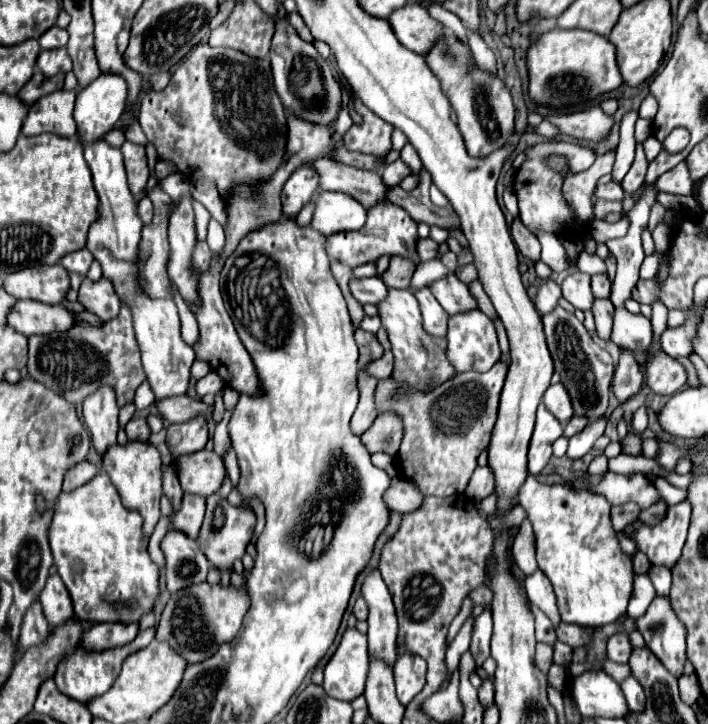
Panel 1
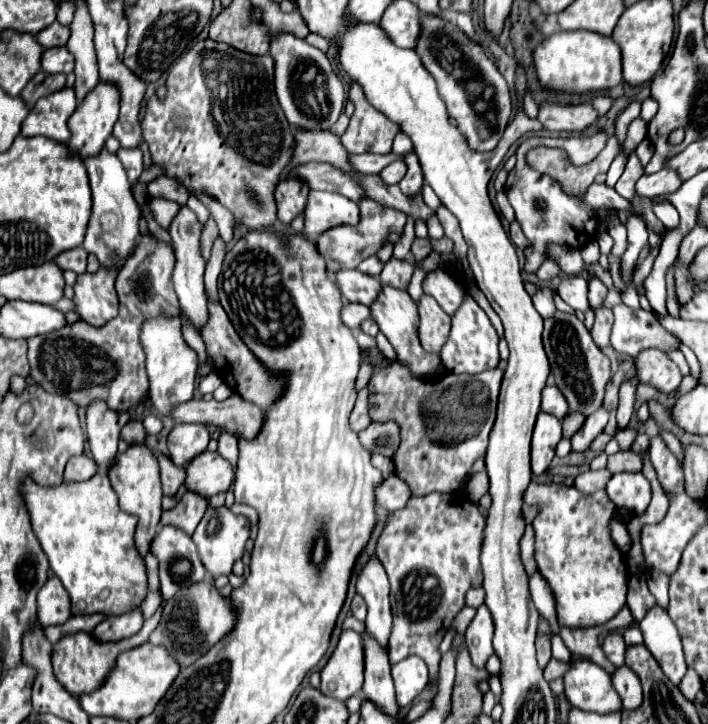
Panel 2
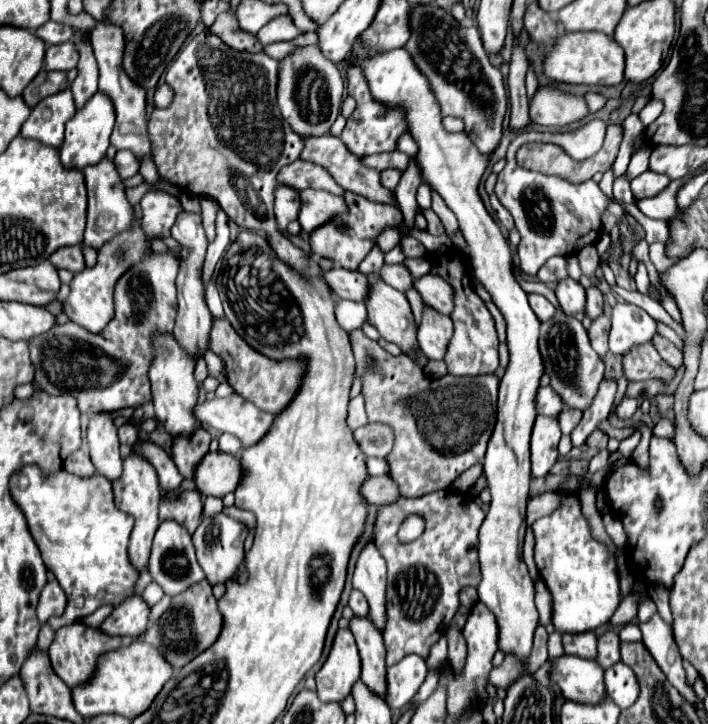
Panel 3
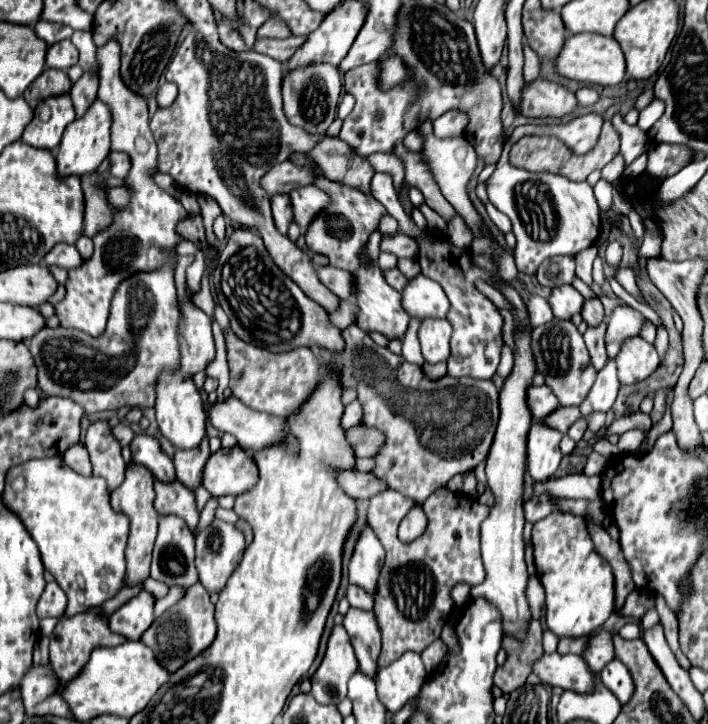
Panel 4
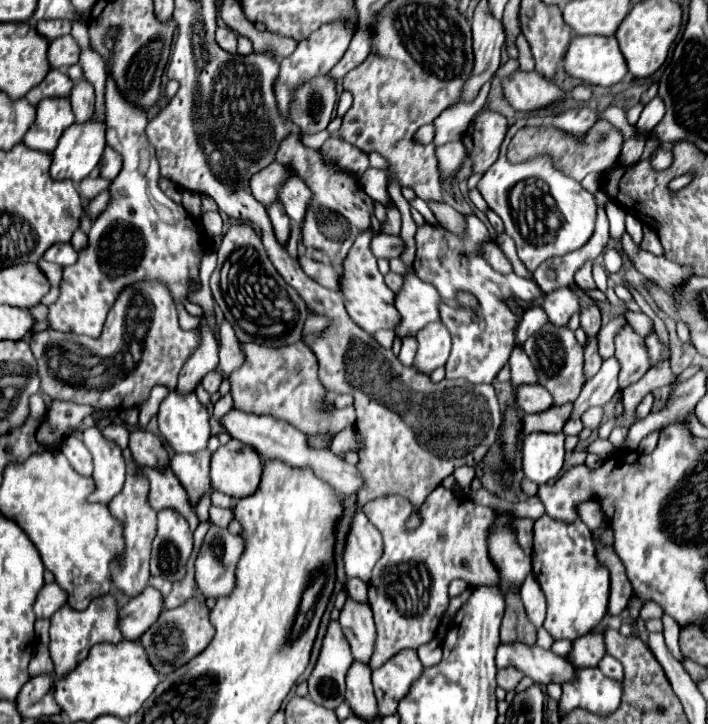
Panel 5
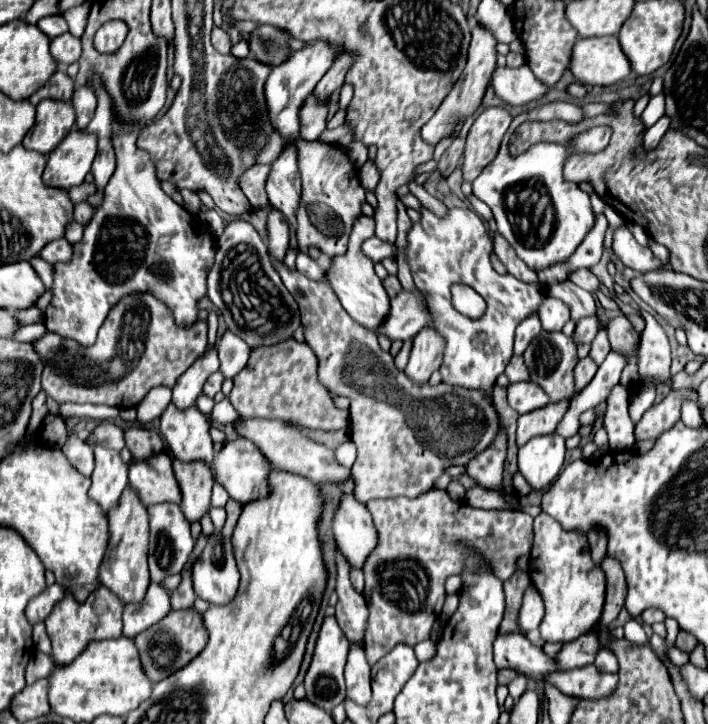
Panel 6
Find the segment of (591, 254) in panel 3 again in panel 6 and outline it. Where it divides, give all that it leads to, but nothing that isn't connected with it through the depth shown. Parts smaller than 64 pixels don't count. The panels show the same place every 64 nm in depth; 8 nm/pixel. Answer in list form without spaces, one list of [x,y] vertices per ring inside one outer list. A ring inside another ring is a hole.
[[[580,268],[580,270],[576,270],[576,272],[570,276],[570,280],[572,280],[574,284],[578,284],[580,288],[588,290],[588,292],[598,290],[598,286],[600,286],[600,280],[598,280],[588,268]]]

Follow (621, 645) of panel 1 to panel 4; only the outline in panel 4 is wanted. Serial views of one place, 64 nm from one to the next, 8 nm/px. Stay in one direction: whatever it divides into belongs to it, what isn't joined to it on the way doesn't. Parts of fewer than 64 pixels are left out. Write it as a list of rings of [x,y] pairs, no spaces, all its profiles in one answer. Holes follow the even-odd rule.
[[[600,630],[598,634],[590,636],[590,644],[582,658],[590,664],[594,672],[602,672],[602,668],[616,658],[612,652],[612,632]]]

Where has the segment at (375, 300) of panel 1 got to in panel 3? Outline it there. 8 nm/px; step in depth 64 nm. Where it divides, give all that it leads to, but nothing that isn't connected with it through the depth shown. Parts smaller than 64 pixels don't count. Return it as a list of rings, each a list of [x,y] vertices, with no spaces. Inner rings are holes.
[[[332,268],[330,272],[324,274],[324,280],[332,288],[332,292],[338,298],[354,300],[354,302],[364,302],[368,292],[370,292],[370,280],[366,274],[358,270],[344,270],[344,268]]]

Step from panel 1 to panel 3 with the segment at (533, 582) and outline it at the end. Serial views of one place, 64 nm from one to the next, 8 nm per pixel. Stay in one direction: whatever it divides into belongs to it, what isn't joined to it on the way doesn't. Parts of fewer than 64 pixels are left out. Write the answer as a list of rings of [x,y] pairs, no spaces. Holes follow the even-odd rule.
[[[534,578],[534,588],[536,588],[536,608],[538,608],[538,612],[540,612],[540,624],[548,630],[548,632],[554,632],[554,628],[552,628],[552,596],[550,596],[550,592],[548,592],[548,588],[546,588],[546,584],[544,582],[540,582],[538,578]]]

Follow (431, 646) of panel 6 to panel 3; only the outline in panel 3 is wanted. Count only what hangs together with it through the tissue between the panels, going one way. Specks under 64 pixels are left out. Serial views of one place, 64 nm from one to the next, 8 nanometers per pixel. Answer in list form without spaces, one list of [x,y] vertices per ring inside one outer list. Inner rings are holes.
[[[442,636],[438,643],[432,647],[429,656],[425,661],[426,665],[428,666],[428,670],[436,670],[436,668],[440,666],[440,662],[443,662],[447,659],[447,653],[447,639],[445,636]]]

